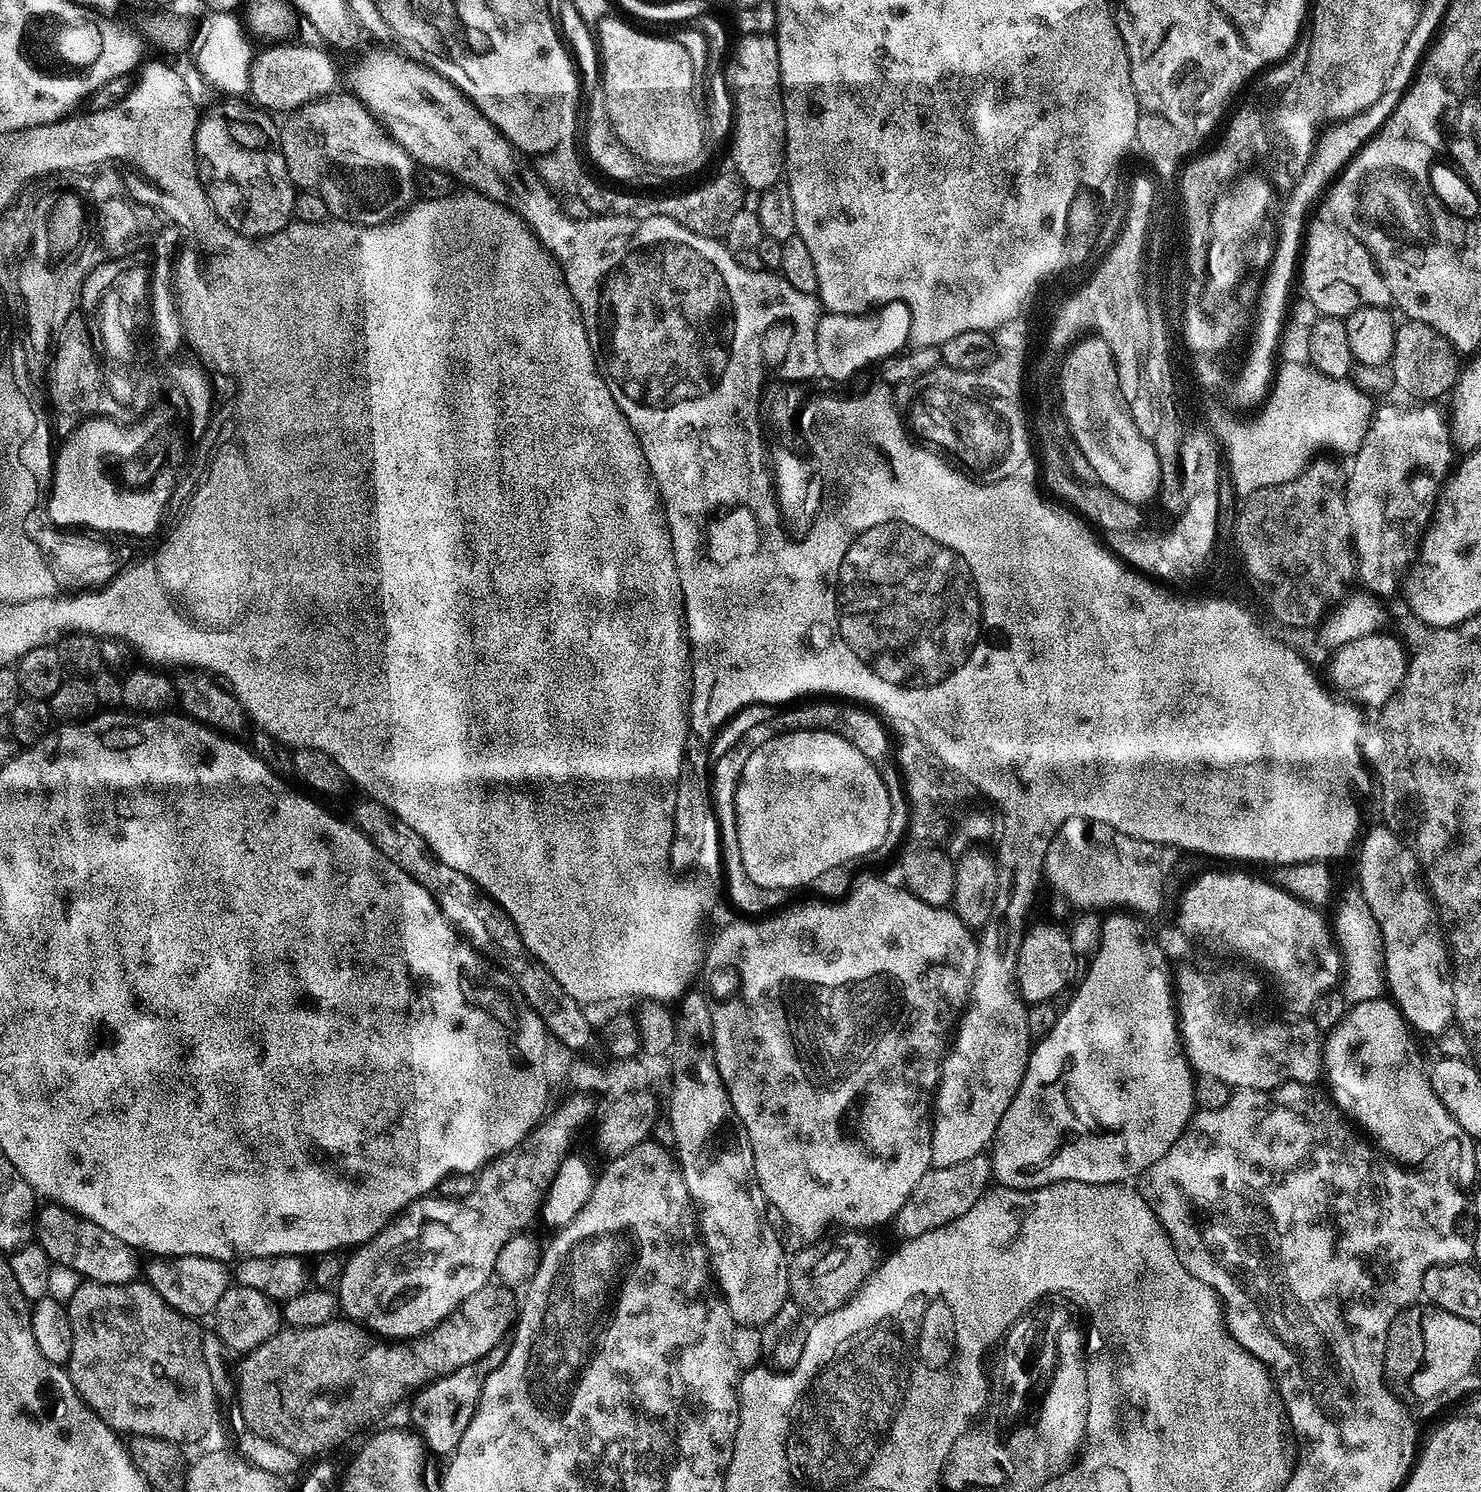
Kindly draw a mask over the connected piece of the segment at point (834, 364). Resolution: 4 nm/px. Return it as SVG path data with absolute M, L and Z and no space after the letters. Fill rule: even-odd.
M892 300L858 315L823 313L815 328L816 364L821 375L842 382L868 364L875 365L902 352L909 343L911 321L909 307L901 300Z

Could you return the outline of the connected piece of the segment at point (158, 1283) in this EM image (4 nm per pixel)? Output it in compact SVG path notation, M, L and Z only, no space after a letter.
M152 1256L149 1264L142 1268L142 1276L148 1285L174 1310L184 1316L201 1318L215 1313L222 1294L230 1287L230 1268L223 1260L201 1256Z

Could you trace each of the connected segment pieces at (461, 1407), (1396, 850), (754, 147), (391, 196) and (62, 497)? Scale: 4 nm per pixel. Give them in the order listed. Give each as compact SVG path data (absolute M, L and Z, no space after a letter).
M504 1344L494 1346L494 1350L490 1350L490 1354L482 1354L478 1362L470 1362L437 1380L431 1380L415 1393L411 1427L418 1433L429 1453L437 1452L443 1458L448 1458L455 1452L466 1426L470 1426L470 1418L474 1418L476 1403L482 1394L486 1378L491 1372L498 1370L498 1366L502 1366L502 1358L506 1358L507 1353Z
M1379 827L1372 829L1368 834L1366 832L1359 843L1360 861L1356 864L1356 876L1360 879L1359 899L1364 907L1370 910L1382 936L1386 992L1404 1016L1409 1029L1417 1033L1420 1031L1424 1036L1440 1036L1448 1027L1453 1027L1456 1015L1456 999L1452 985L1454 968L1450 963L1450 949L1446 943L1440 914L1422 879L1411 847L1388 827Z
M772 34L741 35L726 64L727 86L734 105L732 160L745 189L763 190L781 183L786 154L786 114L780 90L778 42Z
M336 90L332 92L331 95L310 101L308 104L303 104L303 106L296 109L296 111L289 112L283 117L284 125L282 123L279 125L278 139L280 141L282 154L286 158L288 177L297 189L318 194L318 198L322 198L322 202L326 202L326 210L328 211L329 217L345 220L351 224L365 224L367 228L375 224L387 224L389 221L395 220L401 213L408 211L417 199L416 171L418 171L418 165L403 145L401 145L399 141L389 133L384 124L373 115L371 109L368 108L367 103L365 103L361 97L359 100L358 97L351 96L350 93L342 91L343 90Z
M168 386L164 392L158 394L142 412L138 412L134 418L126 416L128 412L110 412L108 420L96 418L101 415L102 410L94 410L94 418L87 418L80 424L74 426L68 434L66 446L60 454L58 460L58 476L52 492L52 516L58 522L66 524L90 524L96 528L106 528L106 530L124 530L124 532L134 532L134 534L144 534L154 530L156 522L164 518L164 510L168 510L166 498L172 490L174 484L174 472L170 468L162 470L160 476L154 480L152 488L144 490L142 494L134 492L122 492L118 490L102 472L102 456L100 454L132 454L134 446L132 440L136 432L144 426L144 422L154 414L154 410L160 410L162 406L170 402L182 402L188 406L186 392L180 390L180 386Z

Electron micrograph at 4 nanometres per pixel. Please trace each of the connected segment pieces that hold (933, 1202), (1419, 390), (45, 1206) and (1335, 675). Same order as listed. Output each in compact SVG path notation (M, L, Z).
M984 1154L969 1158L967 1162L958 1162L958 1166L931 1167L926 1174L922 1174L918 1186L914 1186L914 1190L910 1194L910 1198L906 1198L902 1210L898 1210L894 1227L901 1232L904 1240L913 1240L930 1230L938 1230L938 1226L946 1226L950 1222L954 1222L954 1218L962 1218L962 1214L966 1214L966 1210L970 1210L970 1206L974 1206L974 1202L978 1202L978 1198L984 1196L993 1180L992 1161Z
M1405 319L1396 329L1394 350L1390 361L1392 380L1408 396L1413 396L1416 402L1436 402L1439 396L1453 391L1458 379L1456 359L1458 353L1448 341L1447 335L1440 332L1439 327L1423 320Z
M44 1202L41 1205L34 1216L34 1236L49 1261L72 1268L84 1280L99 1284L130 1284L137 1279L137 1253L129 1244L61 1204Z
M1377 630L1366 637L1354 638L1331 653L1332 678L1357 705L1378 710L1400 689L1408 674L1410 652L1398 635L1387 636Z

